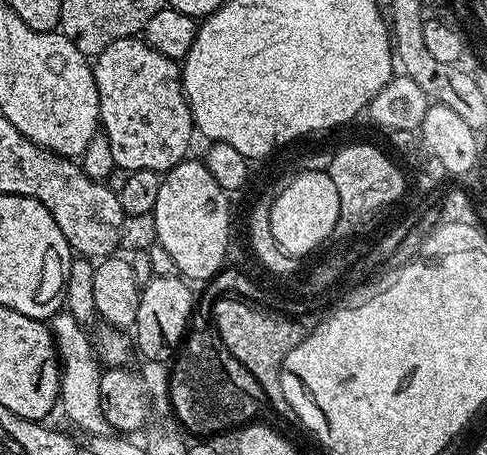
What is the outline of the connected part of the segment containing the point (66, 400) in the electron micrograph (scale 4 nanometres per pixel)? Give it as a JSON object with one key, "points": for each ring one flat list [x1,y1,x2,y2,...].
{"points":[[66,310,52,317,51,331,61,361,60,411,65,411,66,418,75,427,82,428,82,433,91,436,110,435,109,423,107,418,103,418,103,410,99,407,99,378,103,368,93,351,90,333]]}

